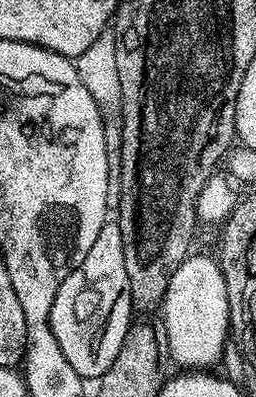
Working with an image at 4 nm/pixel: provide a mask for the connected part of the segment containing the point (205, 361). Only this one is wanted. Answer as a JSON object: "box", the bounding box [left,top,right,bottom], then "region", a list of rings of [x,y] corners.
{"box":[165,255,231,371],"region":[[[188,255],[173,271],[171,282],[167,288],[165,298],[165,324],[167,327],[167,349],[177,360],[182,368],[187,371],[207,371],[218,366],[223,359],[223,349],[229,342],[227,329],[229,330],[231,307],[229,305],[229,295],[226,294],[225,277],[222,274],[222,267],[214,256],[195,257]]]}

